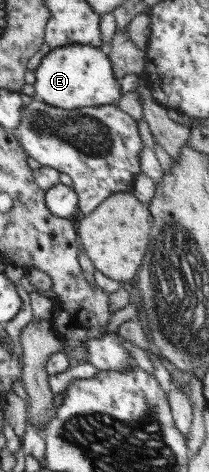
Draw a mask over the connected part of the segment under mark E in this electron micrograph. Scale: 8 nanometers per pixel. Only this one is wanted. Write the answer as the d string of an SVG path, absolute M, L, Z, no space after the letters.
M72 43L48 53L35 71L34 97L66 109L117 104L122 90L116 79L110 58L91 44Z

